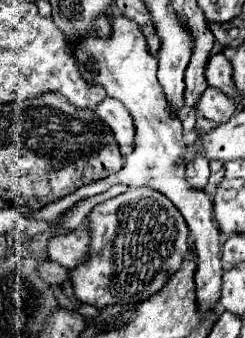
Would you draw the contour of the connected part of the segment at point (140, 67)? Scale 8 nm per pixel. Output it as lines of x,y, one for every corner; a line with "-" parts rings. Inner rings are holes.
112,17
112,37
110,39
98,39
90,37
88,41
82,41
72,49
72,55
78,61
78,69
82,77
90,83
98,83
106,89
106,93
118,101
124,103
124,107
130,111
136,127
134,147
132,153
126,157
124,167
100,181
92,181
84,185
74,193
59,199
33,216
35,221
49,221
55,223
58,215
72,207
80,199
92,197
108,191
114,185
144,185
158,189
164,193
182,213
186,219
186,225
190,229
192,237
192,251
196,255
196,299
198,299
198,311
214,311
214,307
220,301
220,285
224,275
224,263
220,261
220,229
214,225
214,211
212,211
212,197
204,189
192,189
188,185
188,179
184,177
186,163
184,163
184,135
182,135
182,119
168,109
168,99
164,97
164,91
160,89
156,71
158,71
158,59
148,53
146,39
140,33
140,27
122,17

